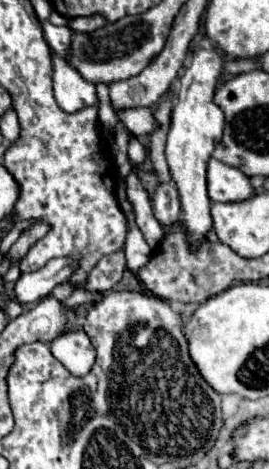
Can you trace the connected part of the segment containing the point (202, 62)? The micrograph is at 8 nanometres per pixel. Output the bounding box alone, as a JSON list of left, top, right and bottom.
[166,49,224,241]

